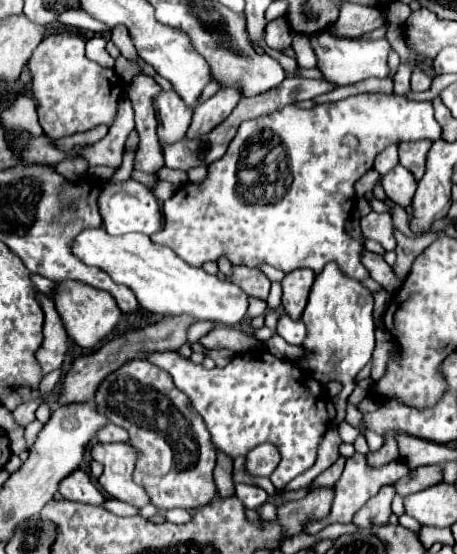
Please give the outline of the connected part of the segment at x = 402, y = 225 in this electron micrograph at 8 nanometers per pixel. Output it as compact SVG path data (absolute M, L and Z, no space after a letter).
M385 200L385 204L391 208L391 216L393 216L393 224L395 224L395 228L397 228L399 232L403 232L405 236L413 238L415 234L413 234L413 232L411 232L411 228L409 228L407 212L405 212L401 206L395 206L395 204L393 204L393 202L389 202L389 200Z

